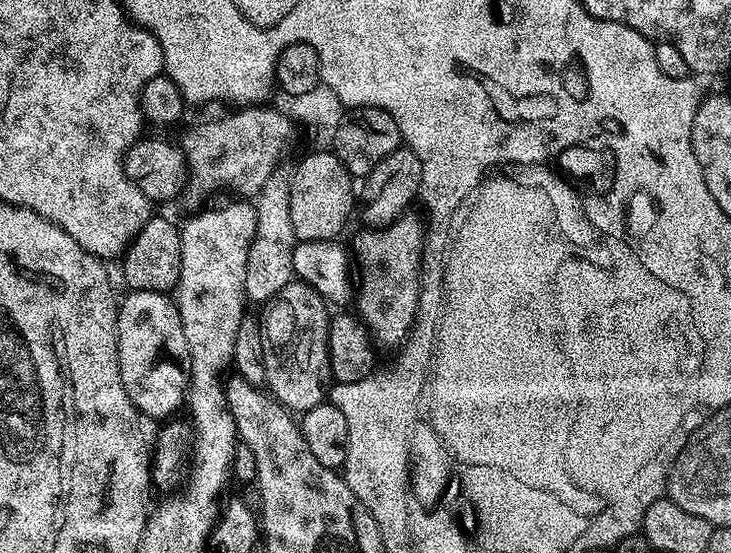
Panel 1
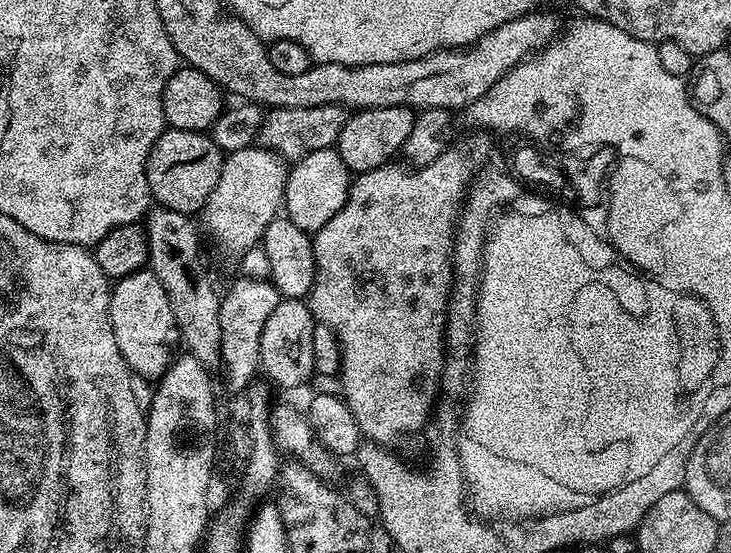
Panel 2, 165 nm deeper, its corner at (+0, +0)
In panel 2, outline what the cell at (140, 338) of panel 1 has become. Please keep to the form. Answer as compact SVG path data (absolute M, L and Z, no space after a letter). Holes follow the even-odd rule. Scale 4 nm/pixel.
M141 270L124 276L111 285L110 322L118 350L137 377L145 376L149 382L164 375L174 359L172 347L177 347L180 331L176 329L174 310L162 282L150 270Z

